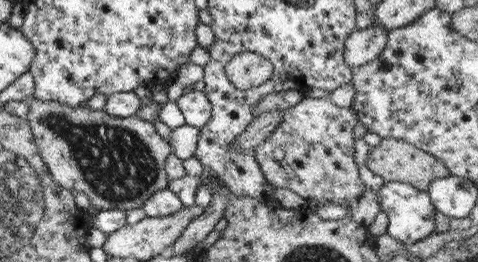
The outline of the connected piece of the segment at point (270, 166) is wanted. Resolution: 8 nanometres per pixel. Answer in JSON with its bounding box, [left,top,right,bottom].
[252,98,364,203]

